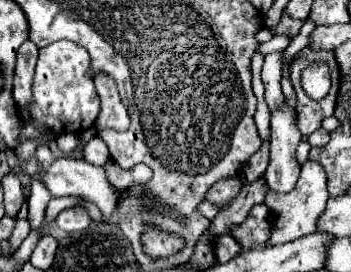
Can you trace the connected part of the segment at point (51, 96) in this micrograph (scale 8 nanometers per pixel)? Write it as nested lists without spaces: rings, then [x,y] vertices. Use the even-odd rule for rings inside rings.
[[[59,40],[41,48],[35,66],[33,100],[35,102],[31,106],[31,116],[57,134],[65,132],[65,126],[81,126],[83,130],[87,126],[93,126],[99,116],[101,102],[95,92],[93,80],[89,78],[87,50],[69,40]]]

